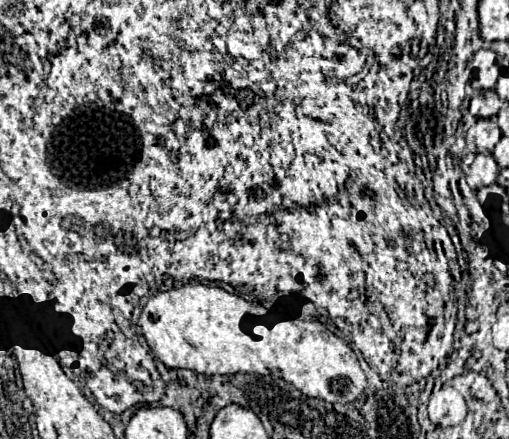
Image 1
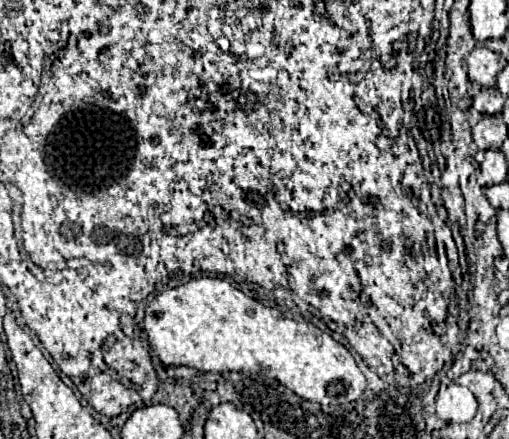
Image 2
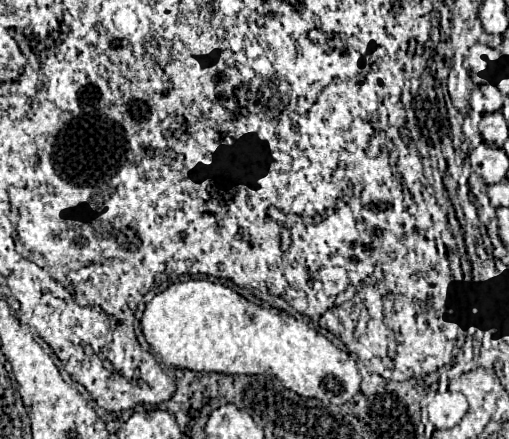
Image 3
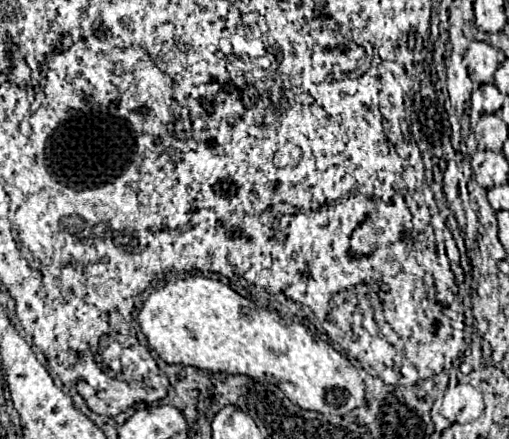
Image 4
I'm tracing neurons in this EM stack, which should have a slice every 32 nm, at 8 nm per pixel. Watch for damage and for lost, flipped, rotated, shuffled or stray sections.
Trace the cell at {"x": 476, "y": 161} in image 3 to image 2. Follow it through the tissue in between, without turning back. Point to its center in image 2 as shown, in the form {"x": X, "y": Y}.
{"x": 491, "y": 168}

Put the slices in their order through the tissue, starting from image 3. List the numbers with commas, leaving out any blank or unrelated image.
3, 4, 1, 2

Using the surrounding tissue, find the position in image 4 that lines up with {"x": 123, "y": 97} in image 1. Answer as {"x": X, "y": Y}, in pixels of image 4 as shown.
{"x": 122, "y": 99}

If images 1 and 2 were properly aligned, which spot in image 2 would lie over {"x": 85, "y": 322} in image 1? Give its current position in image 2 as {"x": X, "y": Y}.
{"x": 85, "y": 328}

